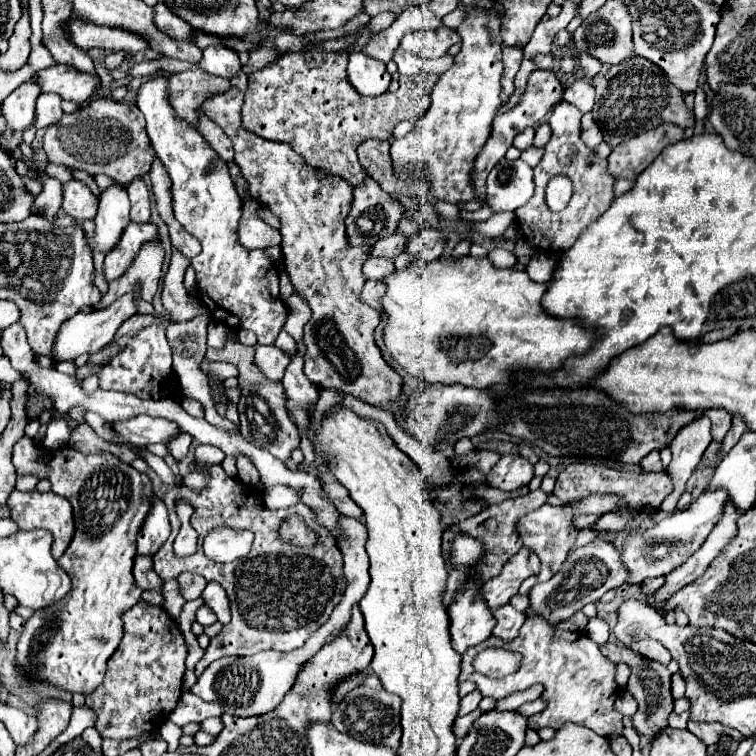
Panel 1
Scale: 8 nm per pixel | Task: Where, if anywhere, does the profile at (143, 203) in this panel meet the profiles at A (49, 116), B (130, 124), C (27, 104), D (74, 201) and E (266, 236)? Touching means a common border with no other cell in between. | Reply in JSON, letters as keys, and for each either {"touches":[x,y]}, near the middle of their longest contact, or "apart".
{"A":"apart","B":{"touches":[133,180]},"C":"apart","D":"apart","E":"apart"}

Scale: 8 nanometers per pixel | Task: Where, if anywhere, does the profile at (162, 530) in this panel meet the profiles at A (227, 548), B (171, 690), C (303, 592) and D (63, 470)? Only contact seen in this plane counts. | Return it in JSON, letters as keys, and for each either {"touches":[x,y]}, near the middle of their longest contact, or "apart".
{"A":"apart","B":"apart","C":{"touches":[170,527]},"D":{"touches":[141,522]}}

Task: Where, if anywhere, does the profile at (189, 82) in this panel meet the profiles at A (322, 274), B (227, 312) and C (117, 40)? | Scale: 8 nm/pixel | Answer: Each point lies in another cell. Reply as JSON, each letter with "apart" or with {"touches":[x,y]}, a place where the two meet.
{"A":{"touches":[214,96]},"B":{"touches":[172,107]},"C":"apart"}

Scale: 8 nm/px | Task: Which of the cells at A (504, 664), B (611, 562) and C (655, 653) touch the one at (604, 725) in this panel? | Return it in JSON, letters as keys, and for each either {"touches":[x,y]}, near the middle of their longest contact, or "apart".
{"A":{"touches":[503,676]},"B":{"touches":[544,620]},"C":"apart"}

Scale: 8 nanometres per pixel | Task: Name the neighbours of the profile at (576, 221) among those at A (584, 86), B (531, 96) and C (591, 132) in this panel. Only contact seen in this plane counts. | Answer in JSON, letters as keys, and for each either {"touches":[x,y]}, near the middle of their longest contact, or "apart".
{"A":{"touches":[573,105]},"B":{"touches":[555,104]},"C":{"touches":[581,136]}}

